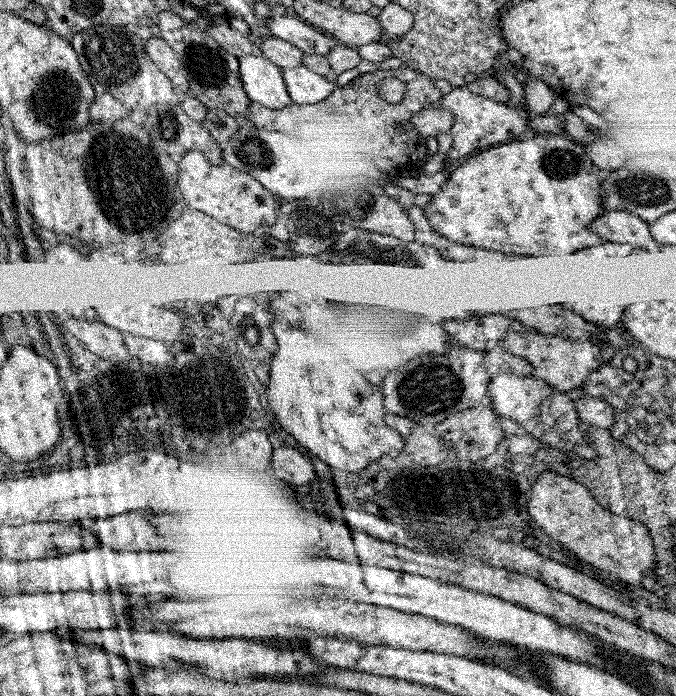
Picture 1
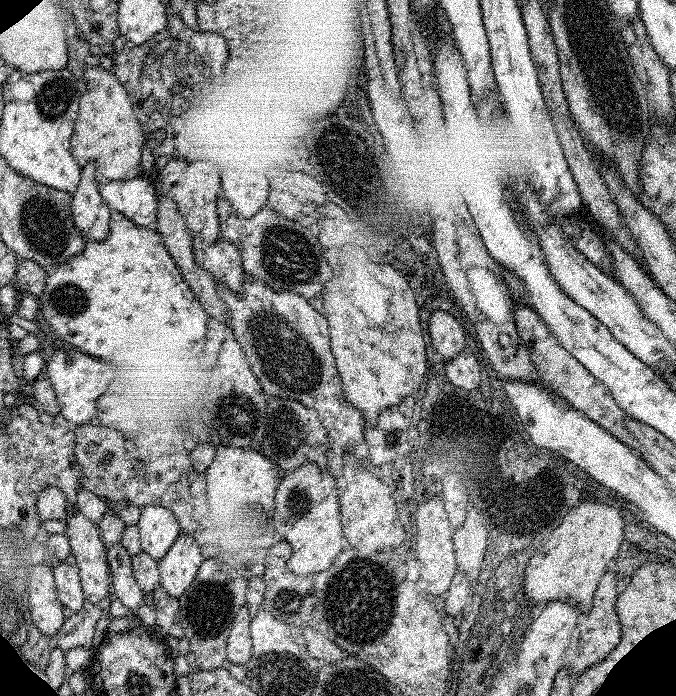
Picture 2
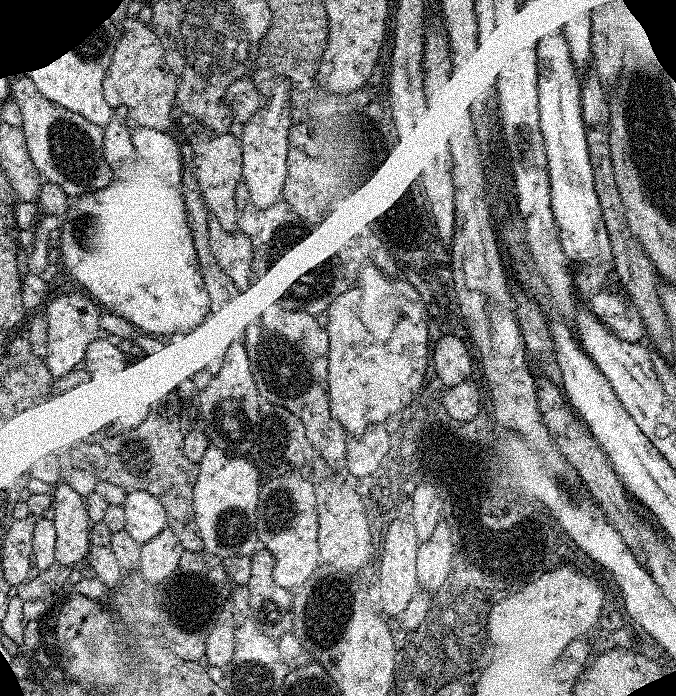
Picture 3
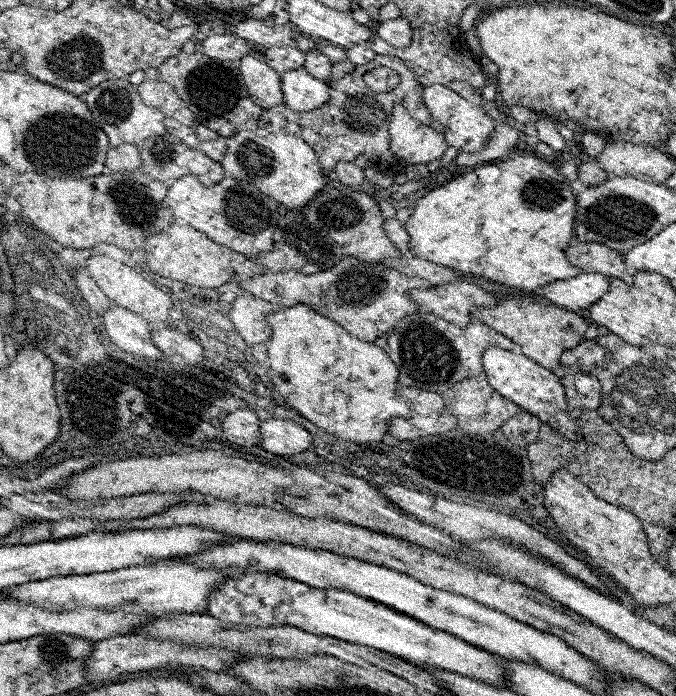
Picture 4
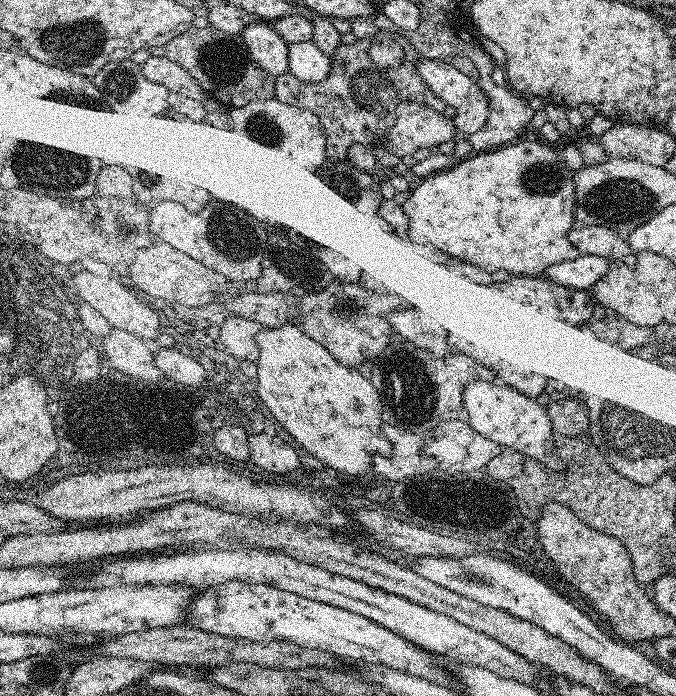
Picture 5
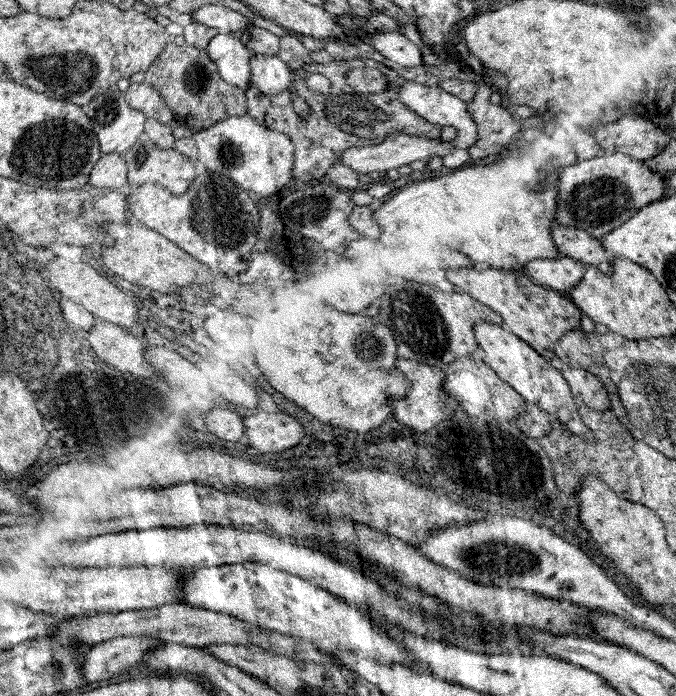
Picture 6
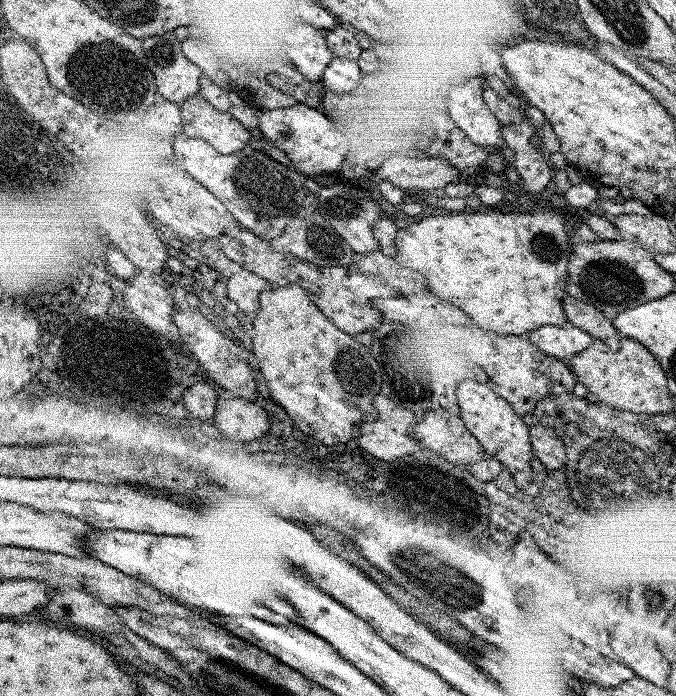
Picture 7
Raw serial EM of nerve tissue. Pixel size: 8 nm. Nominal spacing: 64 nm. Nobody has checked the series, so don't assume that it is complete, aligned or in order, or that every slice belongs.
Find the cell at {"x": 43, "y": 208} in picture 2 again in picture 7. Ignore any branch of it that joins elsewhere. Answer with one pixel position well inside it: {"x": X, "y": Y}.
{"x": 615, "y": 276}

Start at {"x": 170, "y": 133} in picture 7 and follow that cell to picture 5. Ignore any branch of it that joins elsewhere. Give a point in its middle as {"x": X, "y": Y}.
{"x": 115, "y": 182}

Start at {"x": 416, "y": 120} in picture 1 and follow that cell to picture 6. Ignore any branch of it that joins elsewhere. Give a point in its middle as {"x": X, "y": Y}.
{"x": 401, "y": 150}

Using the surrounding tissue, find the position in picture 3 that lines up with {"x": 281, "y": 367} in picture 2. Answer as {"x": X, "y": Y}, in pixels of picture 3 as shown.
{"x": 275, "y": 374}

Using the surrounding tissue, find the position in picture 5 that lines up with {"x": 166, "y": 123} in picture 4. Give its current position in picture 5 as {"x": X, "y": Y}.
{"x": 176, "y": 99}

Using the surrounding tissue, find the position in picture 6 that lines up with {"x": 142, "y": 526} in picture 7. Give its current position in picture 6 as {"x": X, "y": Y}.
{"x": 194, "y": 559}

